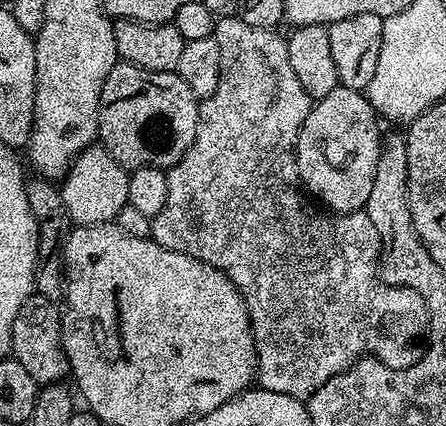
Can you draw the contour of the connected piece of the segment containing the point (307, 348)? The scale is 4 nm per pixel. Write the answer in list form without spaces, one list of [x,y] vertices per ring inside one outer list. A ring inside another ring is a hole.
[[[238,16],[231,18],[218,18],[214,37],[218,40],[218,56],[220,57],[220,75],[218,76],[218,88],[209,98],[200,102],[200,119],[196,125],[196,135],[190,144],[190,148],[167,171],[168,183],[166,184],[166,204],[162,212],[152,219],[153,242],[162,248],[170,248],[174,252],[182,252],[186,256],[194,256],[214,268],[218,268],[238,288],[238,292],[244,297],[244,303],[250,316],[252,325],[252,339],[256,349],[256,376],[255,381],[259,389],[270,392],[282,392],[291,398],[306,400],[326,380],[338,376],[343,370],[349,370],[353,364],[361,361],[363,354],[373,354],[375,361],[386,368],[405,370],[414,364],[424,354],[428,340],[428,309],[426,300],[418,296],[410,288],[399,284],[389,284],[387,281],[380,282],[381,275],[378,273],[380,264],[380,237],[378,228],[370,221],[370,216],[364,210],[356,210],[352,214],[307,214],[304,210],[296,207],[296,198],[292,195],[291,182],[297,181],[296,172],[296,141],[298,132],[306,120],[306,116],[312,111],[314,99],[308,95],[306,88],[298,81],[294,67],[290,65],[290,52],[287,41],[276,35],[275,29],[254,28],[247,26]]]

